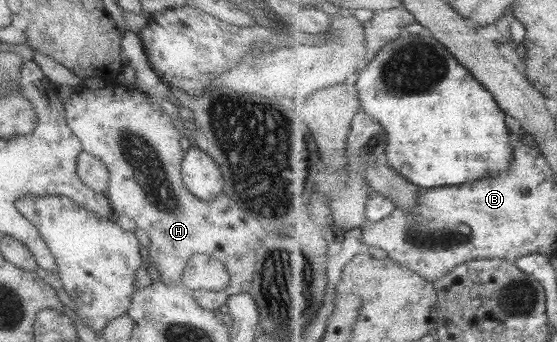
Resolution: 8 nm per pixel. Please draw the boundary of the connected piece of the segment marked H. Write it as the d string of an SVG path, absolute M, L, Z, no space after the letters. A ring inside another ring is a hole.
M108 84L100 89L90 89L80 86L73 90L63 105L65 120L72 134L80 142L81 150L95 156L104 164L109 172L107 200L113 215L124 215L134 220L138 228L142 228L148 236L148 261L156 273L155 276L167 287L175 288L181 282L181 275L186 262L194 254L202 254L218 260L229 277L228 285L220 291L194 291L196 305L204 310L218 310L227 302L232 294L246 293L250 289L255 251L266 237L267 231L247 211L242 210L236 202L226 195L214 197L210 201L202 201L193 197L184 188L181 179L181 160L184 152L179 143L181 135L170 118L154 98L138 93L130 87L125 87L123 94L114 93L114 84Z

